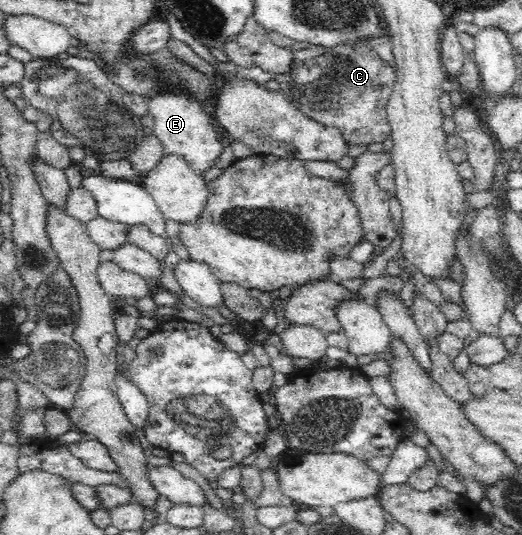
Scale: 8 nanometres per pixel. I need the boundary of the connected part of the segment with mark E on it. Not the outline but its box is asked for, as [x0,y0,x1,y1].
[144,93,223,175]

